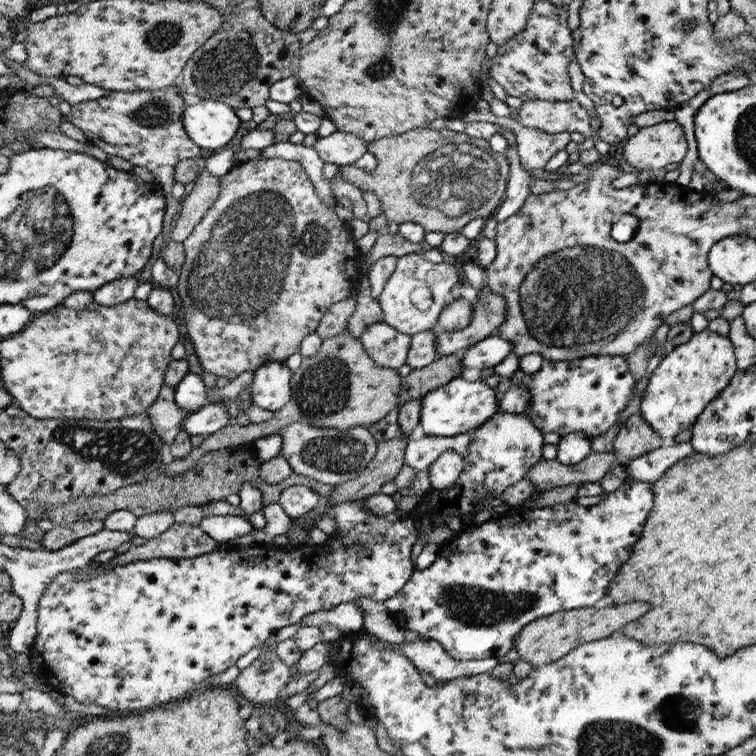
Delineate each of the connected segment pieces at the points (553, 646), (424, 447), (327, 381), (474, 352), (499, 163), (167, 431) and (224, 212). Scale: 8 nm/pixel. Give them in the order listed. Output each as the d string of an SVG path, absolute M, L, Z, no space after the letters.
M628 601L628 604L612 605L603 603L588 608L558 611L534 620L528 626L522 628L516 642L514 642L514 650L516 650L518 658L530 662L533 667L540 667L560 660L581 644L600 640L616 631L620 631L626 624L630 624L630 622L638 620L640 616L644 616L648 610L650 610L648 602Z
M473 432L460 434L454 437L425 436L420 440L408 440L405 452L405 466L416 473L426 471L446 449L454 449L461 456L465 456L468 443L472 439Z
M344 329L339 335L324 337L319 350L313 356L304 357L291 377L289 402L275 411L271 420L261 424L250 423L248 426L239 426L235 422L227 425L215 434L205 437L196 450L192 449L192 454L174 459L169 465L161 467L160 472L165 472L169 477L184 474L192 466L196 466L196 462L199 462L200 456L206 451L251 444L269 435L276 435L293 423L340 430L356 426L370 427L399 406L403 378L397 369L376 365L376 361L366 353L360 337L355 338L348 329Z
M496 335L488 337L476 344L472 344L468 350L460 354L461 368L492 368L500 364L510 352L514 350L514 343L510 339Z
M414 129L398 136L374 140L367 144L367 152L374 154L378 160L373 172L364 171L355 164L346 164L339 167L338 173L361 191L374 193L389 222L396 222L398 225L418 223L426 232L453 233L462 230L474 218L488 220L493 217L496 208L504 200L509 164L506 154L494 152L488 139L472 138L465 132L449 129Z
M164 383L160 390L159 398L147 413L150 415L155 432L159 434L164 443L171 445L181 432L181 423L188 413L176 404L175 387Z
M261 156L246 161L242 165L231 166L229 171L220 177L220 188L218 199L208 209L200 224L194 227L190 236L183 242L186 258L180 270L176 288L183 304L187 333L204 372L212 372L218 377L224 377L231 381L246 370L255 371L267 361L284 362L288 356L299 352L300 342L304 336L316 332L317 326L328 308L335 302L348 299L355 290L361 274L364 255L358 251L355 240L349 232L348 223L336 214L335 207L330 207L321 200L312 180L300 162Z

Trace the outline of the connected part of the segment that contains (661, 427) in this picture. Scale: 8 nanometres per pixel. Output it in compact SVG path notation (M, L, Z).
M710 328L694 332L688 342L670 348L656 366L642 396L639 414L661 439L674 439L682 431L692 427L704 408L723 394L736 370L734 345L728 336L712 332Z

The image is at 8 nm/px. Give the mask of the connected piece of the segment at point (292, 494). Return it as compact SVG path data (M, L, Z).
M293 485L282 490L279 503L284 512L292 518L302 518L322 502L322 496L310 487Z

